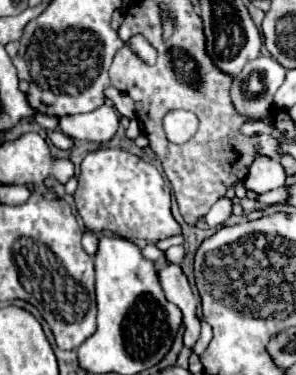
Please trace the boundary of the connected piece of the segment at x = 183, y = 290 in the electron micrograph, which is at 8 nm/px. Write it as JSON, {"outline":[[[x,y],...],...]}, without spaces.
{"outline":[[[167,264],[165,268],[161,268],[159,280],[161,280],[161,286],[163,286],[167,300],[181,308],[183,326],[185,326],[183,344],[193,348],[193,344],[199,338],[199,318],[197,318],[197,300],[193,296],[189,280],[183,274],[181,266],[177,266],[177,264]]]}

